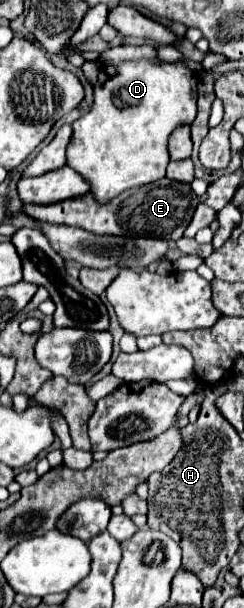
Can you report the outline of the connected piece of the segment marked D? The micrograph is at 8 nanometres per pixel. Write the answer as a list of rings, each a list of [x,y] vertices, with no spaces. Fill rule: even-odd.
[[[153,59],[123,61],[121,65],[100,68],[97,83],[93,85],[93,107],[87,115],[73,123],[71,145],[67,147],[67,165],[77,169],[91,183],[91,191],[101,203],[111,201],[131,187],[153,183],[165,177],[169,163],[169,135],[181,127],[191,125],[197,113],[197,79],[183,63],[159,63]]]

